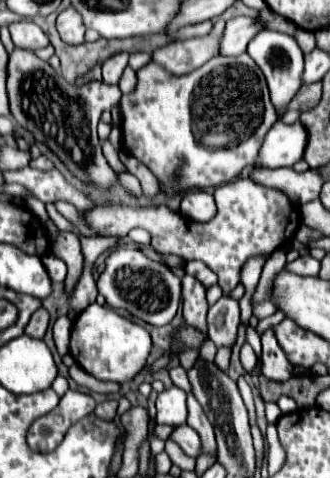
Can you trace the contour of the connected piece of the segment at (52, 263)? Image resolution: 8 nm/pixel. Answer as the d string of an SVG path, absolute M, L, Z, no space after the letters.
M51 253L51 255L45 255L41 261L43 261L43 265L47 267L49 277L51 277L51 281L53 281L53 283L65 281L65 275L67 275L67 265L65 265L59 257L55 257L55 255Z

